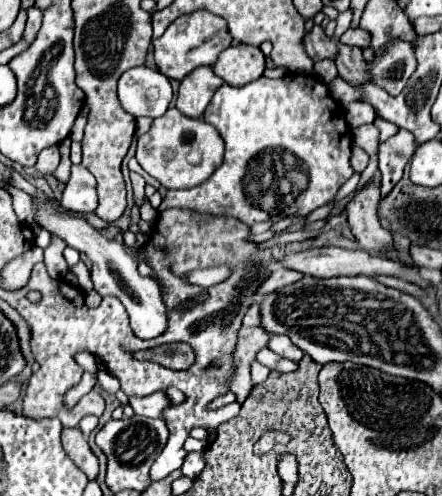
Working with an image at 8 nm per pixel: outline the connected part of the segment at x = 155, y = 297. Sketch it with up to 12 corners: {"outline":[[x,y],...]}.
{"outline":[[33,196],[35,222],[91,260],[101,296],[115,296],[141,340],[167,332],[155,280],[123,244],[83,216]]}

